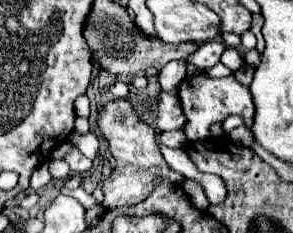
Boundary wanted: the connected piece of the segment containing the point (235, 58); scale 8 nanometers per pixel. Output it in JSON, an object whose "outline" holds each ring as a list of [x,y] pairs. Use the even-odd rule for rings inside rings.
{"outline":[[[227,48],[227,50],[223,52],[223,56],[221,56],[221,62],[223,62],[225,66],[229,66],[233,72],[239,70],[239,68],[245,64],[243,54],[241,54],[237,48]]]}

